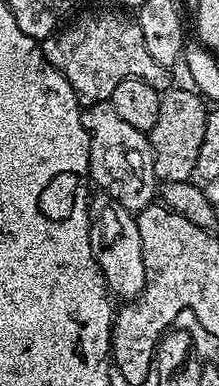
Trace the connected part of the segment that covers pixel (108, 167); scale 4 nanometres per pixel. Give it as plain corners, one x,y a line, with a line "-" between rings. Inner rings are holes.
109,102
86,105
81,114
81,122
89,134
87,172
94,187
109,193
114,200
121,202
121,206
136,214
148,208
157,196
155,155
151,149
150,135
124,122

